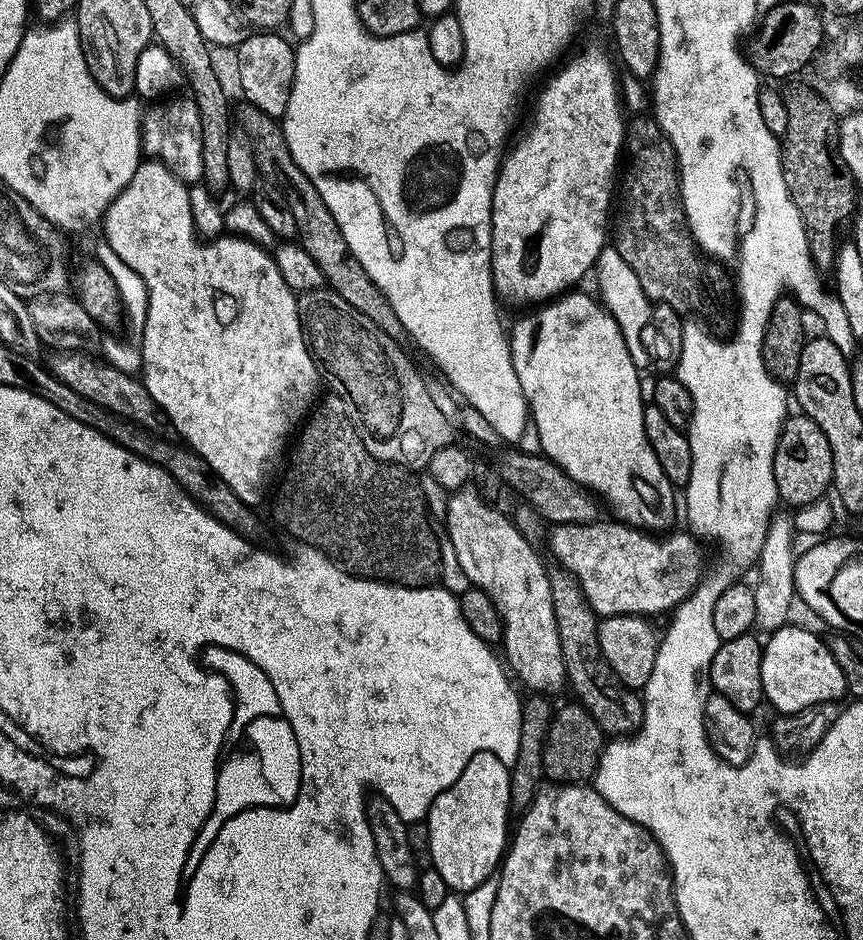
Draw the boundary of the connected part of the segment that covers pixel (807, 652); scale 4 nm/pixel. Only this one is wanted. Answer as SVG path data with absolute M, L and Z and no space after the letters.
M789 622L767 637L762 654L762 686L764 699L773 704L780 714L801 712L804 708L815 708L827 700L839 701L845 695L842 670L834 662L827 643L819 640L808 628L799 628Z

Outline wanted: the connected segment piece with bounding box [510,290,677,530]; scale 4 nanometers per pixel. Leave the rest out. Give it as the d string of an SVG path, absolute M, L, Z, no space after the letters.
M569 290L549 300L543 306L537 307L529 316L524 316L513 328L510 328L510 347L512 350L512 361L514 362L514 374L518 374L518 382L522 386L522 394L528 403L531 423L536 428L536 436L540 439L539 451L548 459L555 462L563 472L574 482L583 485L591 490L601 501L609 500L612 503L612 512L617 521L630 524L634 528L645 530L668 530L673 527L676 520L676 492L677 489L662 474L662 466L658 466L658 458L654 458L654 450L650 450L646 438L646 426L644 425L644 405L646 396L640 393L640 372L641 369L634 362L634 358L628 349L626 338L613 318L611 312L595 295L587 296L581 290Z

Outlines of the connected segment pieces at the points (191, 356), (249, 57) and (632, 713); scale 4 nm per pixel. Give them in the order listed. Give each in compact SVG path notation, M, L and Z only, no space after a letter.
M156 158L145 159L136 169L132 181L112 199L112 205L104 214L102 229L104 228L106 243L114 250L114 254L118 254L118 258L122 258L122 262L126 262L126 266L130 266L130 270L134 270L134 274L138 274L142 282L146 282L148 305L144 331L139 337L141 340L138 351L140 364L142 369L144 368L142 381L149 391L150 398L165 417L168 415L168 420L176 427L177 434L184 436L180 437L183 443L193 452L197 452L211 466L212 471L220 475L222 482L226 482L226 486L234 490L236 497L244 504L257 506L256 504L262 503L267 496L269 499L270 489L277 479L276 464L272 460L278 459L283 454L284 439L288 435L291 437L301 427L302 421L317 403L316 391L319 390L320 384L322 385L322 373L308 352L308 344L304 341L296 305L297 293L283 281L276 265L277 257L265 245L256 243L244 235L221 234L211 242L203 239L196 231L192 217L189 189L189 185L169 165Z
M256 30L248 34L235 49L236 76L240 79L243 99L253 104L262 114L283 117L290 102L290 90L296 69L296 48L291 39L283 40L272 30Z
M559 575L552 576L552 605L554 622L558 626L558 642L562 642L567 683L570 688L572 684L573 690L576 691L575 699L596 719L600 729L609 737L619 738L625 734L635 733L644 721L644 702L641 693L626 687L614 678L611 671L602 667L602 661L597 655L600 647L596 633L596 611L588 605L580 584L573 576Z

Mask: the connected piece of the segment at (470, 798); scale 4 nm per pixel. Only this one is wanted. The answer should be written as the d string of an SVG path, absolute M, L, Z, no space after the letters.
M479 752L466 762L462 774L447 788L434 798L426 817L426 823L430 830L430 842L428 852L432 860L431 867L448 884L449 889L456 894L465 894L477 887L499 869L502 857L506 852L506 845L510 840L510 828L508 832L508 816L510 817L510 768L504 764L492 752Z

